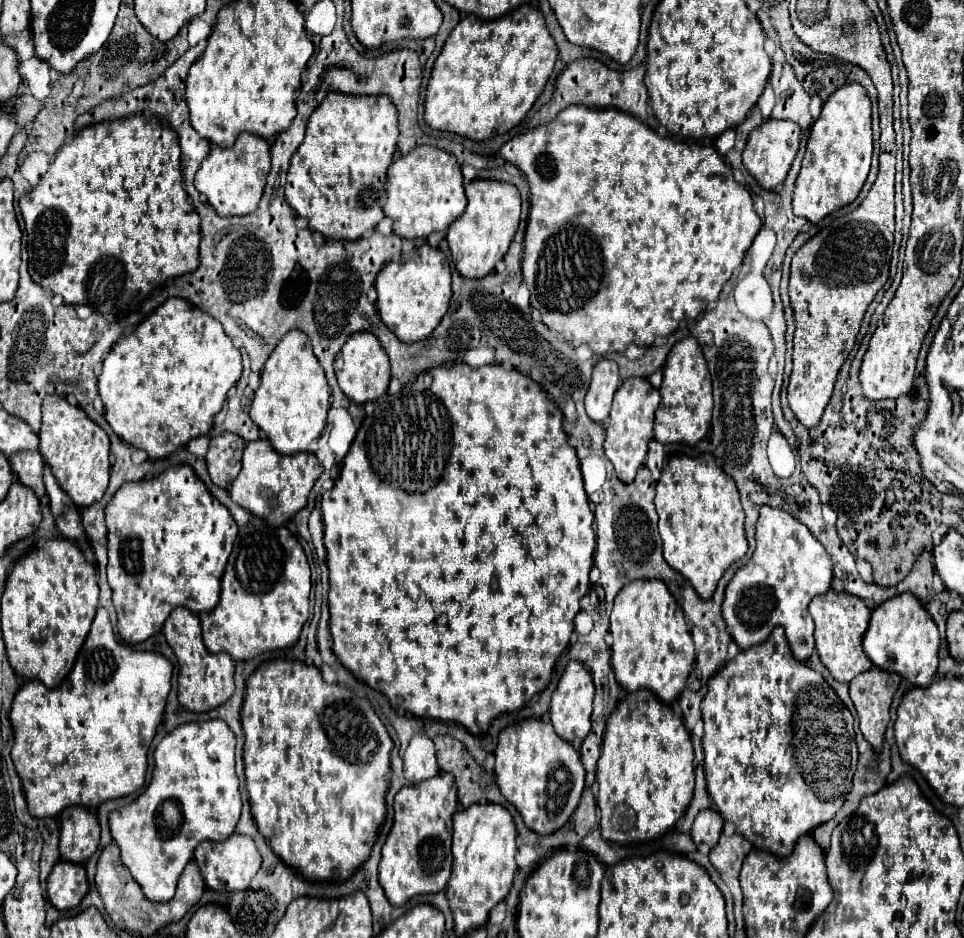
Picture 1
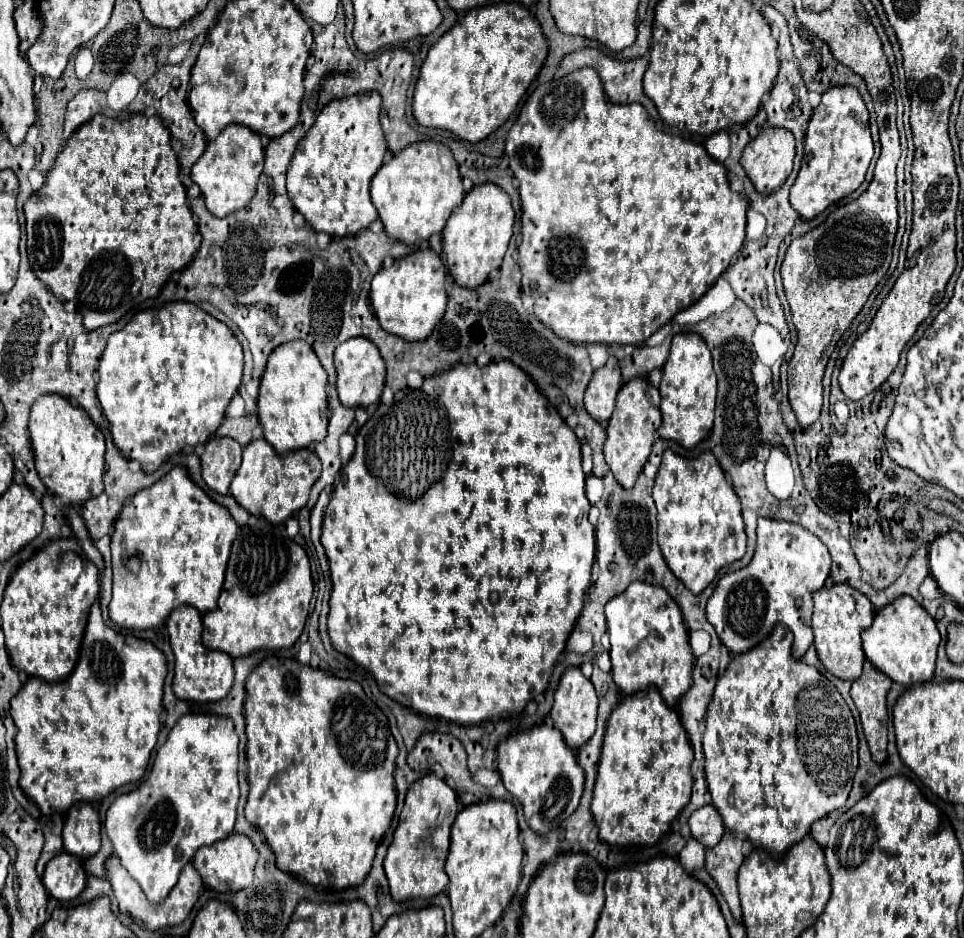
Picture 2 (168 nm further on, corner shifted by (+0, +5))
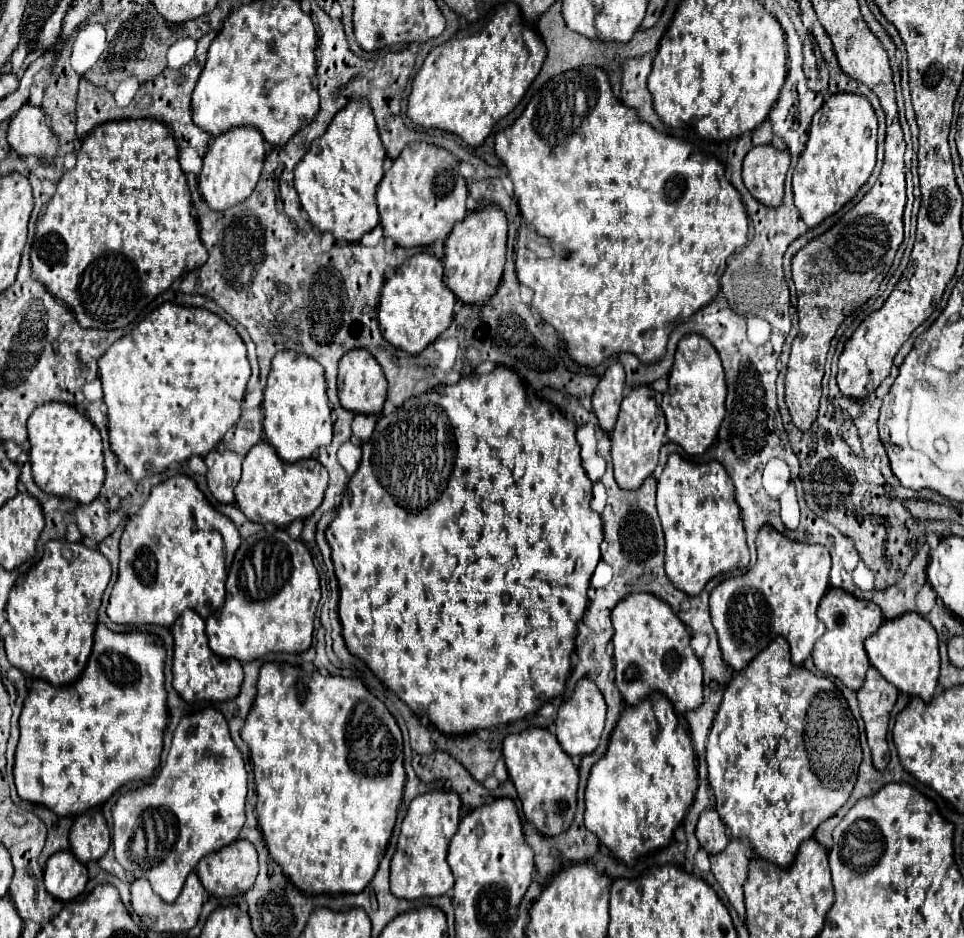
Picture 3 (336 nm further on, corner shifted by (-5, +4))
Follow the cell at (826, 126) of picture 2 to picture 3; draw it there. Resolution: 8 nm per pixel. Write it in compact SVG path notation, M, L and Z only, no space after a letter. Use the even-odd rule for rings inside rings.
M836 93L814 113L810 139L794 171L794 203L808 227L848 203L870 177L876 163L876 113L870 101L856 93Z

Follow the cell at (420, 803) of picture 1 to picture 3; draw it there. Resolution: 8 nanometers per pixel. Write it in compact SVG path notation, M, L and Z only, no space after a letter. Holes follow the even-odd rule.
M436 789L426 795L418 795L402 821L400 839L390 867L390 891L398 899L438 897L452 889L454 877L446 863L446 849L460 823L460 797L454 791Z

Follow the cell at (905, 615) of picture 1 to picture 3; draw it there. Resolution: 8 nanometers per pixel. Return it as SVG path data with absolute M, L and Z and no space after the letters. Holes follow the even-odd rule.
M902 613L900 617L886 619L876 633L872 633L866 639L866 653L870 659L870 665L876 667L886 681L896 685L898 691L908 693L912 697L920 697L922 701L930 701L938 683L940 675L940 655L938 655L938 635L936 629L928 619L924 619L920 613Z

